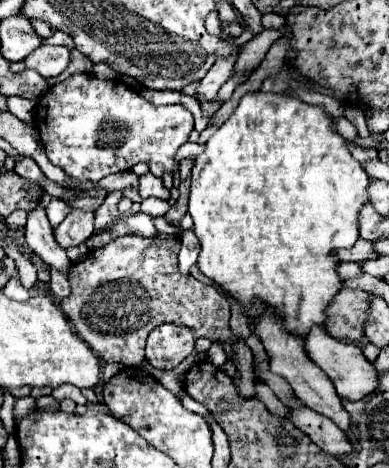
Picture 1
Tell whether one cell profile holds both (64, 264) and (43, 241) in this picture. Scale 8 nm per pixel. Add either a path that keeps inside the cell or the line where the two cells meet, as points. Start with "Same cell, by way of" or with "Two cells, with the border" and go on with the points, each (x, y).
Same cell, by way of (50, 255)

